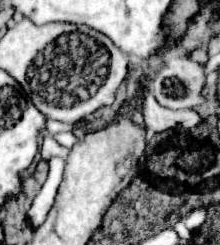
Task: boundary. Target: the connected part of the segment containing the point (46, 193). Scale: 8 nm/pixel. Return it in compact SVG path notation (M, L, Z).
M52 157L50 159L48 179L46 179L46 183L40 189L40 193L34 197L34 201L32 201L30 209L28 209L28 225L32 225L32 229L38 229L46 221L48 211L52 209L52 203L54 203L54 197L56 197L56 191L58 191L58 185L62 181L64 165L66 165L66 161L60 159L60 157Z

